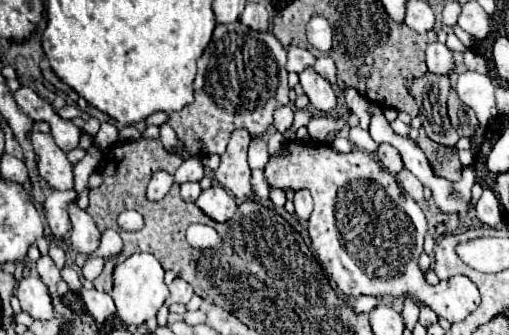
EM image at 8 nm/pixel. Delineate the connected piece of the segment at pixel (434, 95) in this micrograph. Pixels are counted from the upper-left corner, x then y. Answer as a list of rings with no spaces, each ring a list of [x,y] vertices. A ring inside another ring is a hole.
[[[424,73],[420,77],[412,77],[408,85],[408,93],[416,99],[420,107],[420,119],[426,135],[446,147],[454,147],[460,135],[452,129],[446,115],[446,97],[450,93],[450,77]]]

